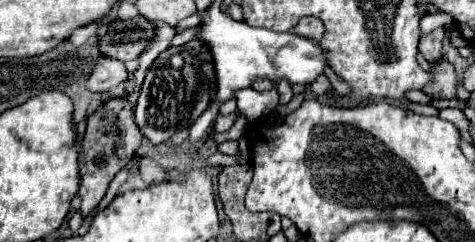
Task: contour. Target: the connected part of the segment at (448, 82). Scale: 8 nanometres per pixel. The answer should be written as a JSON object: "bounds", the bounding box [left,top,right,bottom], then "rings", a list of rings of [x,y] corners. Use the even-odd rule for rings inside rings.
{"bounds":[423,59,459,99],"rings":[[[443,59],[441,65],[433,67],[433,83],[427,85],[427,89],[423,91],[435,99],[453,99],[457,85],[459,81],[453,65]]]}

